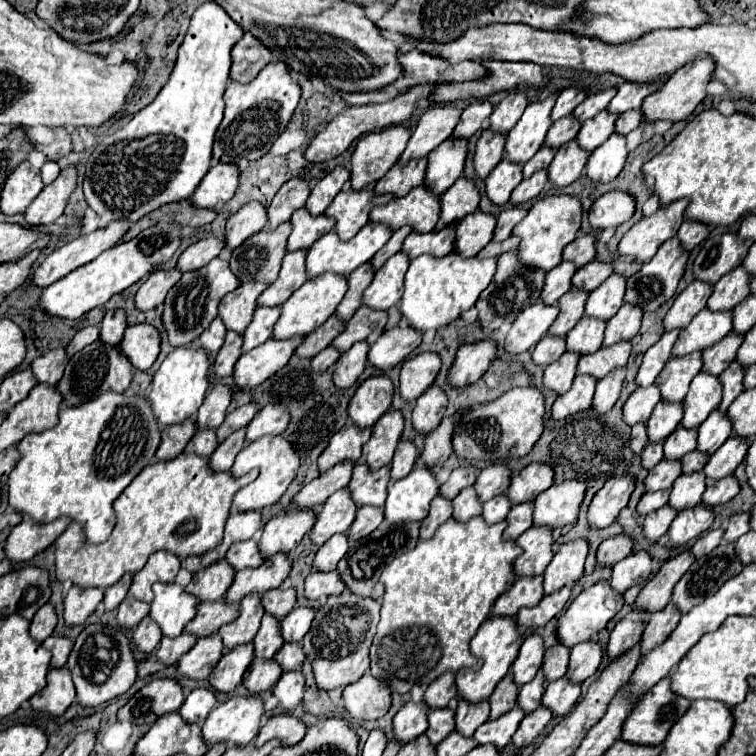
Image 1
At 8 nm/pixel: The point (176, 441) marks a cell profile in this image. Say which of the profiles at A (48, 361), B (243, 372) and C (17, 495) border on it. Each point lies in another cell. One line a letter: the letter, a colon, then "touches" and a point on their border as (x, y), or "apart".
A: apart
B: apart
C: touches (157, 446)

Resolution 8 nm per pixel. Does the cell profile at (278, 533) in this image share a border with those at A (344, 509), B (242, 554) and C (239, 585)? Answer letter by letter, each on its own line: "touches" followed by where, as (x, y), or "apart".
A: touches (313, 522)
B: touches (258, 552)
C: touches (277, 553)

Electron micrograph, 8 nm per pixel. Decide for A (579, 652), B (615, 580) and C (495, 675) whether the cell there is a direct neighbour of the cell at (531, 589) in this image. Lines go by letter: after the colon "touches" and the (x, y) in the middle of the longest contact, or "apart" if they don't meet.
A: apart
B: apart
C: touches (501, 616)

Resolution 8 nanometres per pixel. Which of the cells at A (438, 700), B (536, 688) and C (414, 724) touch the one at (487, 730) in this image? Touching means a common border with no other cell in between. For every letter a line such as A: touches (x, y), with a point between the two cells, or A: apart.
A: apart
B: touches (521, 708)
C: apart

